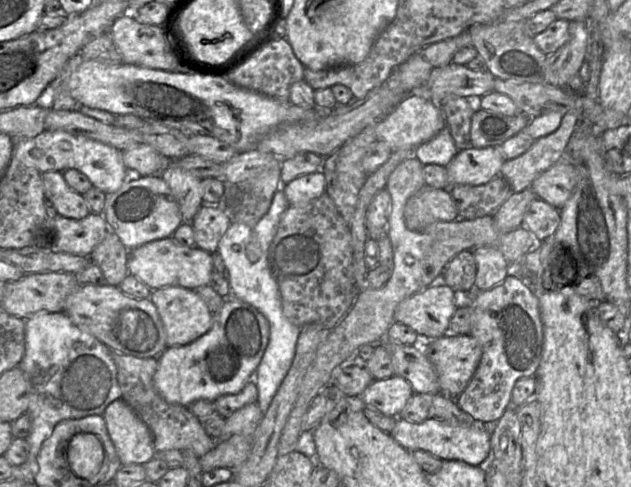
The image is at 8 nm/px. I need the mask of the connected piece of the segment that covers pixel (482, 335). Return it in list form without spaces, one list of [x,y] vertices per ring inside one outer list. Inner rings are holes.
[[[508,275],[499,285],[476,291],[471,302],[463,303],[471,308],[471,335],[480,345],[482,355],[474,375],[464,391],[455,399],[458,407],[474,420],[497,422],[507,408],[511,407],[511,394],[515,383],[523,377],[533,377],[538,369],[542,354],[543,325],[539,301],[532,288],[519,277]]]

